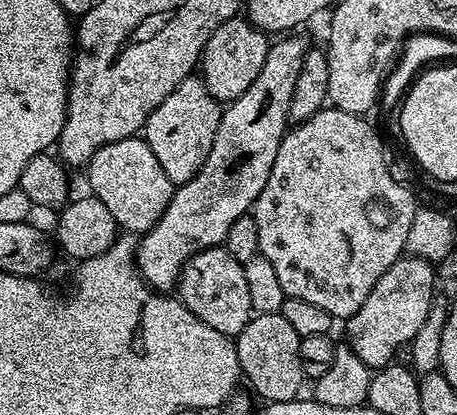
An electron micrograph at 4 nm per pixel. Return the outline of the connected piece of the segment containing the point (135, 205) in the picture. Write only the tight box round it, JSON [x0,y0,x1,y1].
[87,136,174,235]

